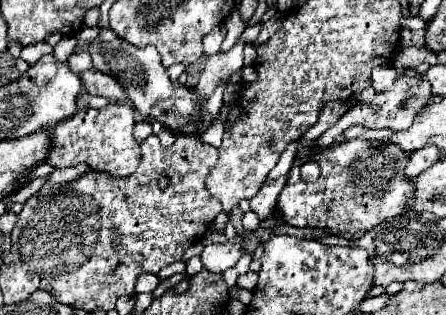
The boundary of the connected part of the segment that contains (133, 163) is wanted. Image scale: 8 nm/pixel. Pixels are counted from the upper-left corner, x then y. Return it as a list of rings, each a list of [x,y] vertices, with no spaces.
[[[108,104],[102,110],[86,108],[76,112],[72,118],[52,128],[52,152],[48,164],[56,168],[76,166],[86,162],[92,170],[108,172],[112,176],[128,176],[140,164],[140,144],[134,140],[134,110],[128,104]]]

